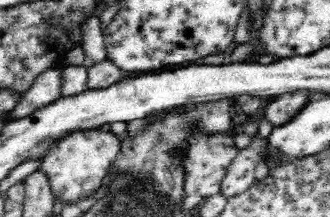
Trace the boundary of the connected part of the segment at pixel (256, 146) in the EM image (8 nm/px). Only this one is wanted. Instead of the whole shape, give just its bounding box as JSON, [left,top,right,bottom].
[221,136,270,196]

